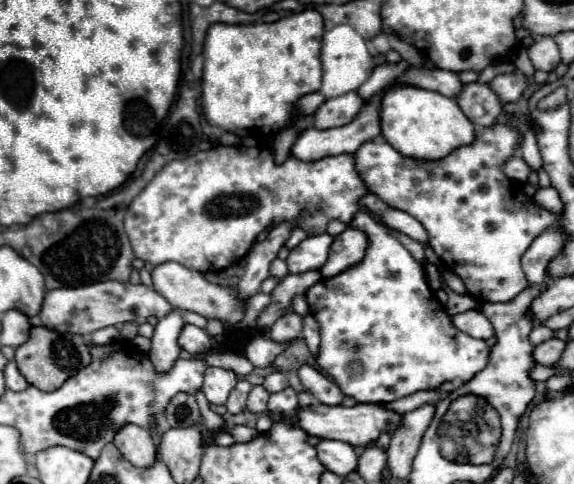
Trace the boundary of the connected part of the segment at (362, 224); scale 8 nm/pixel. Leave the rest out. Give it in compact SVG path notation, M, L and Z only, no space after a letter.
M358 212L352 226L368 234L366 258L334 278L320 280L306 292L310 314L320 324L320 350L316 354L318 366L334 378L346 396L362 404L388 404L418 390L434 390L456 378L468 382L484 370L490 358L490 346L452 326L450 316L444 312L444 306L436 300L426 280L422 264L418 264L382 224L372 220L370 214Z

